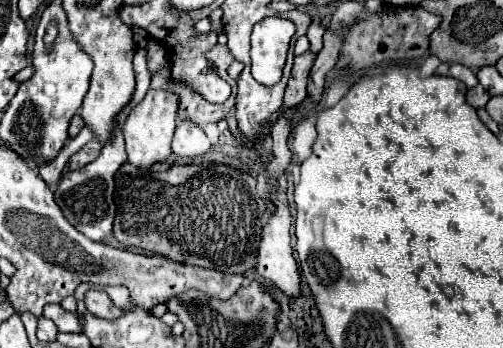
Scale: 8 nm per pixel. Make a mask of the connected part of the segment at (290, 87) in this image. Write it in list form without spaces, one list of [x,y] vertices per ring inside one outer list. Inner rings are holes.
[[[305,51],[301,55],[295,57],[295,65],[293,65],[293,71],[291,71],[291,79],[287,83],[287,89],[285,89],[285,103],[281,109],[285,109],[287,105],[297,105],[299,101],[303,101],[307,97],[307,77],[309,77],[309,71],[311,71],[311,65],[315,61],[315,53],[313,51]]]

